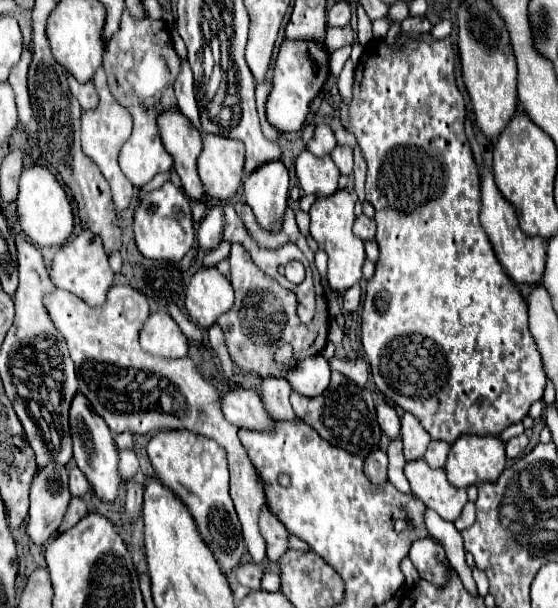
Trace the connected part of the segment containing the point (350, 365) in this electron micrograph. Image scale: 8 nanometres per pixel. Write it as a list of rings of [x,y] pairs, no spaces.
[[[331,357],[329,359],[331,369],[343,373],[345,377],[349,377],[353,383],[357,383],[359,387],[363,387],[367,383],[369,377],[369,365],[363,359],[339,359],[339,357]]]

